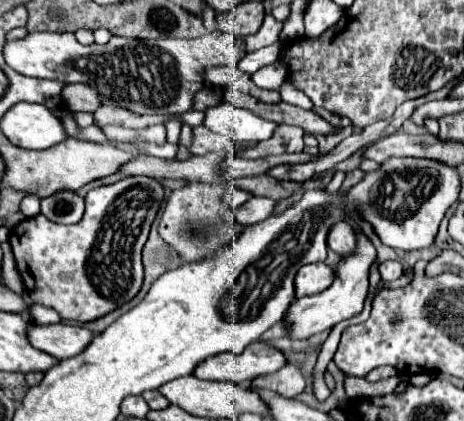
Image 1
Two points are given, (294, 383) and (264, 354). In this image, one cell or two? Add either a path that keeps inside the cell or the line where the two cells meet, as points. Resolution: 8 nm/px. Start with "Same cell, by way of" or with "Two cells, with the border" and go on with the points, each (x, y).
Two cells, with the border (251, 385), (255, 378), (274, 374), (290, 359)

